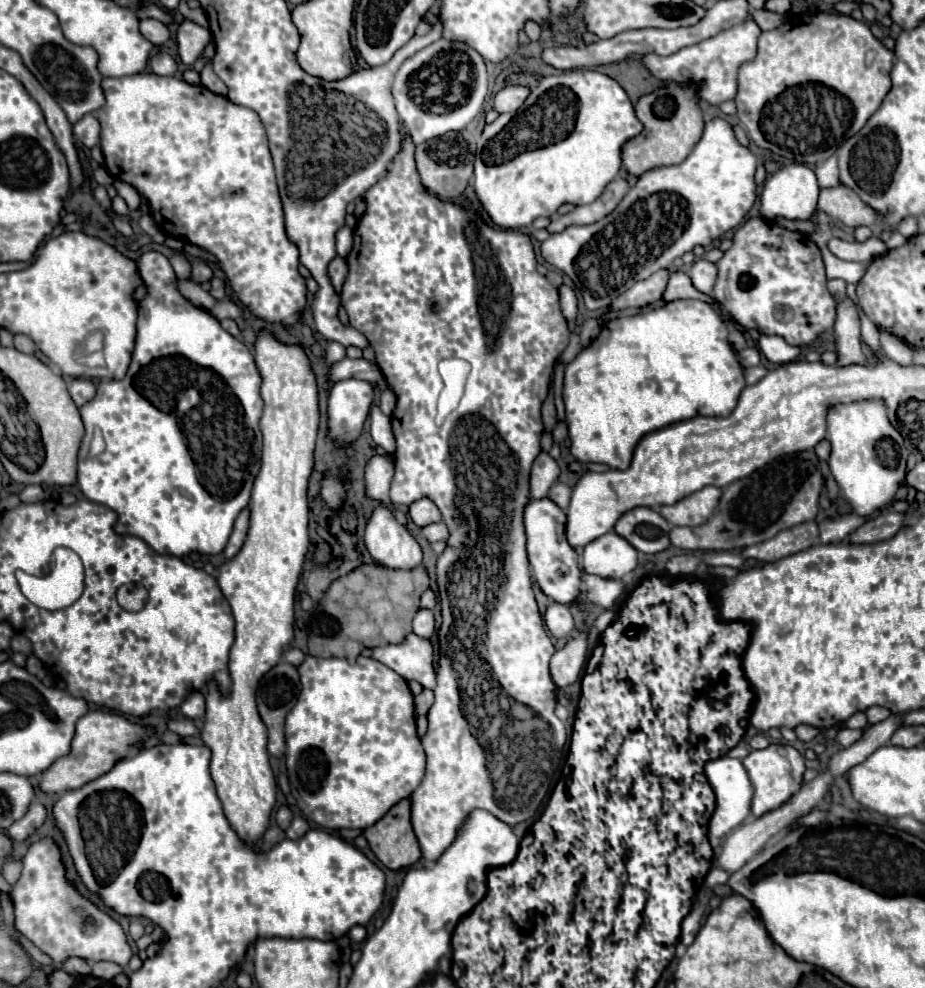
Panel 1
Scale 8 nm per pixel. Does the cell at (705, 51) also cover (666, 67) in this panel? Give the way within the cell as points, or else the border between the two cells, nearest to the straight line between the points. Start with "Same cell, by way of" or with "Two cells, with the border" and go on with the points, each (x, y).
Same cell, by way of (687, 59)

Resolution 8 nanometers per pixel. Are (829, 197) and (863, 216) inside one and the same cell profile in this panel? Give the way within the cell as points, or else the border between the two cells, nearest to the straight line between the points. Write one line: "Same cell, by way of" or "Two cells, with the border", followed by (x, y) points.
Same cell, by way of (846, 208)

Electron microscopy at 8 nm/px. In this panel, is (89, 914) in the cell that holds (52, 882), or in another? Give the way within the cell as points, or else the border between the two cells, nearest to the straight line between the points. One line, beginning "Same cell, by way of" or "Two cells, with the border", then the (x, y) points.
Same cell, by way of (73, 896)

